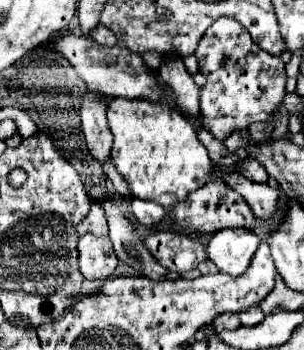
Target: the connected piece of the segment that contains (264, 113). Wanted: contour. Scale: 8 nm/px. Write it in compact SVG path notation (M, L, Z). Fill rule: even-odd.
M219 18L207 28L195 52L199 70L205 74L207 84L201 88L201 116L203 126L219 140L233 132L241 132L255 122L265 122L285 98L285 66L275 56L267 54L231 18Z

